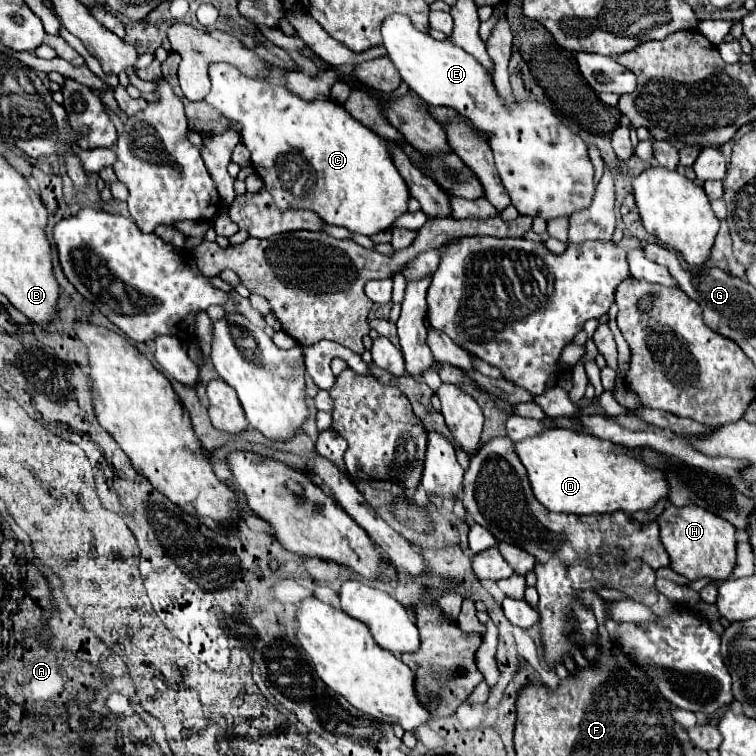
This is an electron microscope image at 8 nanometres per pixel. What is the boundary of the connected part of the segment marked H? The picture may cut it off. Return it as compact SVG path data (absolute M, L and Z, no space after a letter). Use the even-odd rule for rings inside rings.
M671 503L665 505L657 523L675 573L687 579L707 577L711 581L725 581L731 577L735 567L735 527L731 527L731 523L703 507L675 507Z

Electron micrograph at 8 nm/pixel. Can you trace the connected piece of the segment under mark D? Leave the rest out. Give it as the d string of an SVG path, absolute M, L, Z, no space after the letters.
M557 427L519 441L515 449L527 469L537 501L555 513L635 513L649 511L661 499L667 499L667 479L663 479L663 473L647 467L625 445Z

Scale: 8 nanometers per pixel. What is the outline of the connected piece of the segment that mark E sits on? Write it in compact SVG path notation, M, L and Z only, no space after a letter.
M405 15L387 17L381 31L391 61L413 93L431 107L451 107L487 135L499 179L521 215L551 221L571 217L575 211L583 211L591 205L595 195L595 169L589 161L587 145L549 105L521 101L507 107L507 103L499 99L491 75L473 55L465 53L449 39L437 41L429 33L417 31Z

